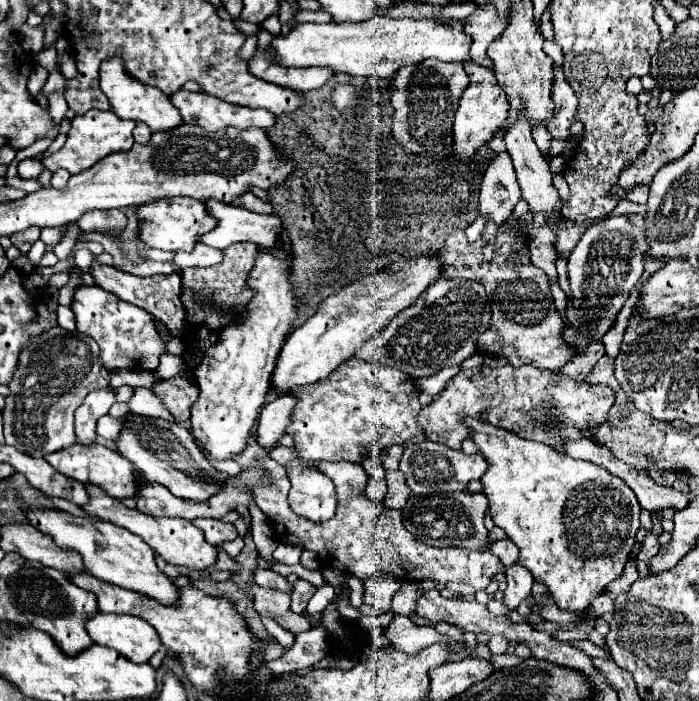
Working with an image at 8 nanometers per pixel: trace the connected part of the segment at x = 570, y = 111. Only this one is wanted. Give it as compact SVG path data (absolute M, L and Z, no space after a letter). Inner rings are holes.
M553 66L555 72L555 84L553 84L553 102L557 102L557 114L553 114L553 126L549 126L549 132L553 138L559 140L567 140L569 138L569 128L575 120L575 112L577 112L577 96L571 90L571 86L565 80L563 68L561 66Z

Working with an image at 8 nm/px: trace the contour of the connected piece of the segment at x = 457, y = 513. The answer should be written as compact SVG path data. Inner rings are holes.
M459 490L453 494L413 494L403 508L403 524L409 532L415 534L421 542L435 546L435 548L449 548L449 546L463 546L471 550L487 550L493 552L503 566L511 566L517 560L517 548L509 538L503 538L495 544L487 544L487 528L483 524L483 512L487 512L487 498L485 494L473 494L469 490Z

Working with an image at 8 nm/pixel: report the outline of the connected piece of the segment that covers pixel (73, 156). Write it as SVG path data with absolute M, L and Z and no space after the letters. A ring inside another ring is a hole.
M89 110L83 116L75 116L73 118L73 126L69 130L67 142L61 150L57 150L55 154L43 158L43 166L51 172L65 168L71 174L79 174L89 170L93 164L97 164L101 158L113 154L113 152L123 152L123 150L131 150L131 146L135 144L133 140L133 128L135 122L133 120L121 120L117 118L117 114L109 112L101 112L101 110Z

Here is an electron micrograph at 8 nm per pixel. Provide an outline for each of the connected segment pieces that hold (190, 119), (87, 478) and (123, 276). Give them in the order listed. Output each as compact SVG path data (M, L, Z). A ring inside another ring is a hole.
M179 90L171 96L171 102L181 112L185 124L197 124L207 132L225 130L229 126L235 126L239 130L247 130L253 126L275 126L275 114L269 114L269 110L249 110L245 106L233 106L205 92Z
M73 444L73 446L69 446L69 450L61 450L61 454L45 456L45 460L57 472L61 472L63 476L73 478L73 480L83 482L83 484L101 486L109 496L119 498L119 500L135 496L137 490L139 490L139 484L143 482L143 474L127 458L123 458L119 452L115 452L111 448L105 448L105 446L99 446L99 444L93 444L93 446Z
M95 266L93 268L93 278L97 282L97 286L101 286L103 290L109 290L111 294L115 294L117 298L121 298L123 302L129 302L133 306L143 308L145 312L149 312L151 316L155 316L161 324L167 326L167 330L173 336L183 336L187 332L187 328L191 326L185 318L185 310L181 304L181 274L155 274L155 276L135 276L135 274L127 274L109 266Z

